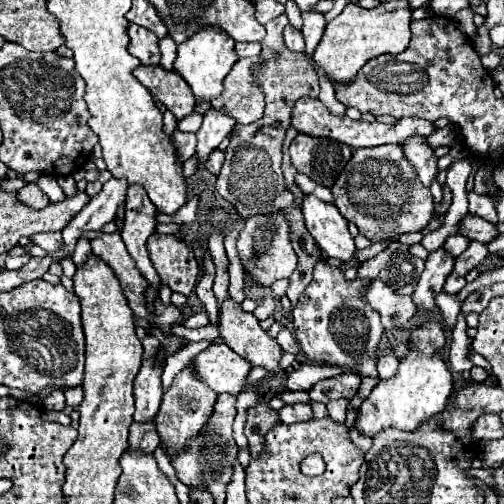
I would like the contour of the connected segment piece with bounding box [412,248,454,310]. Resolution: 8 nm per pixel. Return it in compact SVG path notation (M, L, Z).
M444 248L436 250L428 256L426 270L422 272L420 282L412 294L416 300L416 306L420 310L432 310L436 306L434 296L438 292L442 292L442 286L452 270L454 270L454 256L450 256Z

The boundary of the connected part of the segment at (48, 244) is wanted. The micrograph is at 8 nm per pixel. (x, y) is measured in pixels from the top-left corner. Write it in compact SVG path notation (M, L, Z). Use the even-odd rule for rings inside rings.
M40 232L32 236L32 242L46 252L56 252L56 248L60 248L60 236L60 232Z

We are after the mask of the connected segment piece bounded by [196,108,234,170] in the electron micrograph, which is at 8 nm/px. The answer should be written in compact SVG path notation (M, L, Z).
M214 108L204 116L204 122L202 122L202 128L200 132L196 134L198 138L198 146L196 146L196 158L198 158L198 164L196 168L202 170L208 156L220 146L220 142L230 134L230 130L234 128L232 124L232 118L230 116L224 116L224 112L216 112Z

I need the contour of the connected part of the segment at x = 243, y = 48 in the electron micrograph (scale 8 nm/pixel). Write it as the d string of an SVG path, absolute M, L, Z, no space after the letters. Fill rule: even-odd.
M244 42L244 44L236 44L236 54L242 56L256 56L260 54L260 44L258 42Z

